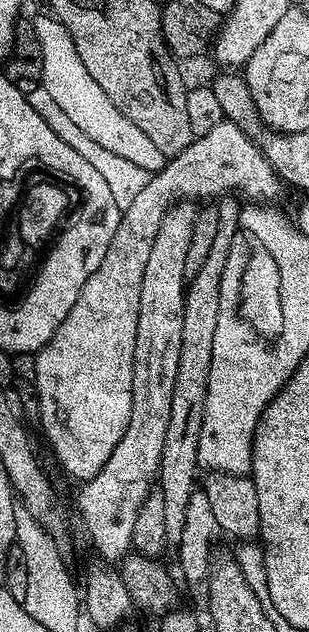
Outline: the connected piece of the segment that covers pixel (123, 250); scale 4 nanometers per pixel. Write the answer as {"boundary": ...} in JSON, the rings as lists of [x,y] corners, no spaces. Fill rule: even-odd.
{"boundary":[[[224,120],[216,124],[205,136],[194,137],[189,147],[183,149],[183,152],[172,155],[168,159],[169,162],[161,171],[150,173],[146,187],[143,192],[139,192],[139,196],[135,196],[135,200],[131,200],[129,206],[124,207],[119,220],[119,228],[115,228],[115,236],[111,240],[111,244],[107,248],[107,256],[103,256],[103,264],[99,264],[99,268],[90,276],[83,284],[83,288],[79,292],[79,300],[75,300],[75,308],[71,308],[71,312],[67,312],[67,320],[63,320],[63,324],[59,324],[59,328],[55,332],[55,336],[51,336],[51,340],[43,349],[36,351],[35,359],[37,363],[33,366],[33,378],[37,381],[37,398],[41,401],[41,426],[45,429],[45,438],[49,441],[49,446],[53,449],[53,454],[57,457],[57,462],[76,480],[88,480],[94,478],[99,472],[99,468],[103,468],[103,464],[107,464],[107,456],[111,456],[111,452],[115,452],[115,444],[119,444],[119,440],[123,440],[123,432],[127,432],[127,420],[131,420],[131,368],[133,367],[133,357],[135,356],[135,328],[139,328],[139,287],[143,285],[143,272],[147,268],[147,260],[151,253],[151,247],[155,245],[155,236],[159,233],[159,224],[163,224],[163,216],[169,211],[170,206],[182,200],[198,200],[197,198],[205,198],[201,200],[217,200],[222,196],[229,196],[234,193],[233,189],[237,189],[236,193],[245,200],[277,200],[283,189],[283,181],[273,170],[271,164],[264,158],[263,152],[252,143],[251,139],[243,134],[235,126],[235,124]]]}

